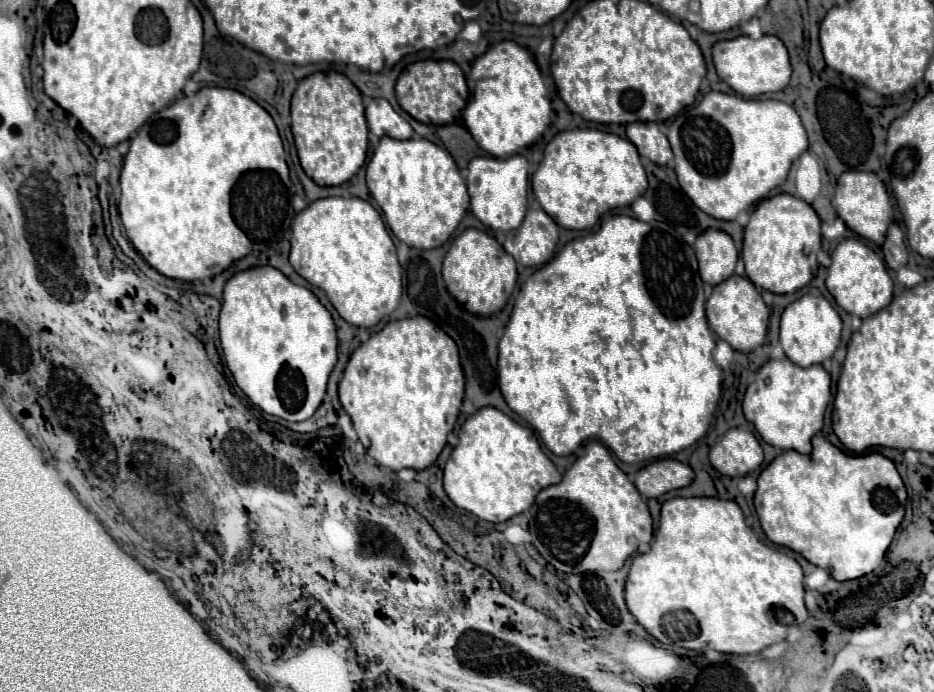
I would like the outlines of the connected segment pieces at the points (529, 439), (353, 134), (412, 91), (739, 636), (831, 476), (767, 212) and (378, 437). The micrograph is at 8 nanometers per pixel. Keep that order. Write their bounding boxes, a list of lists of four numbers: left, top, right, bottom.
[[444,407,562,523],[292,73,368,185],[396,59,468,125],[626,497,808,655],[754,433,906,581],[742,193,820,293],[338,315,464,471]]

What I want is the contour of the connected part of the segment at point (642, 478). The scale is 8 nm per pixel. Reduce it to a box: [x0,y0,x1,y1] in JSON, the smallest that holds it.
[636,459,694,497]

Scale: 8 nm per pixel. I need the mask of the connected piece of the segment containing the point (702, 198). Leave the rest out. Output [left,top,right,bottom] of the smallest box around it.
[668,91,808,221]

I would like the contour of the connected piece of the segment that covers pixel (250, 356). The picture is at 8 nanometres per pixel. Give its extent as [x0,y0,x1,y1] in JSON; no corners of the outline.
[218,267,338,421]

